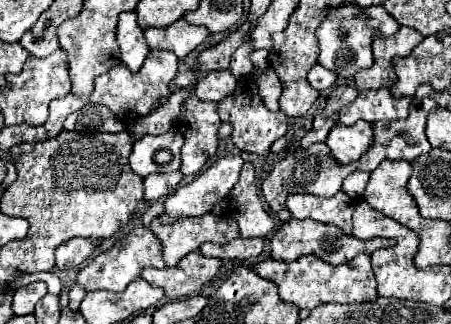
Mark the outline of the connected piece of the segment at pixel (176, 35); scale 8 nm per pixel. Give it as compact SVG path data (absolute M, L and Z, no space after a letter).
M185 18L177 20L173 26L165 30L157 28L147 28L145 30L145 40L149 48L157 50L171 50L179 58L185 58L191 54L199 44L203 44L209 36L209 30L205 26L193 26Z

